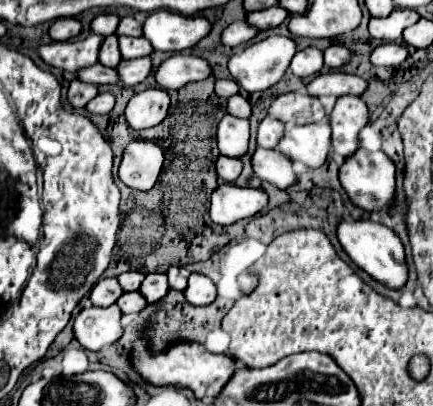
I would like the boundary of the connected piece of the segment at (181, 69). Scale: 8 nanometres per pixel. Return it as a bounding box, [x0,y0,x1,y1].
[156,54,212,90]

